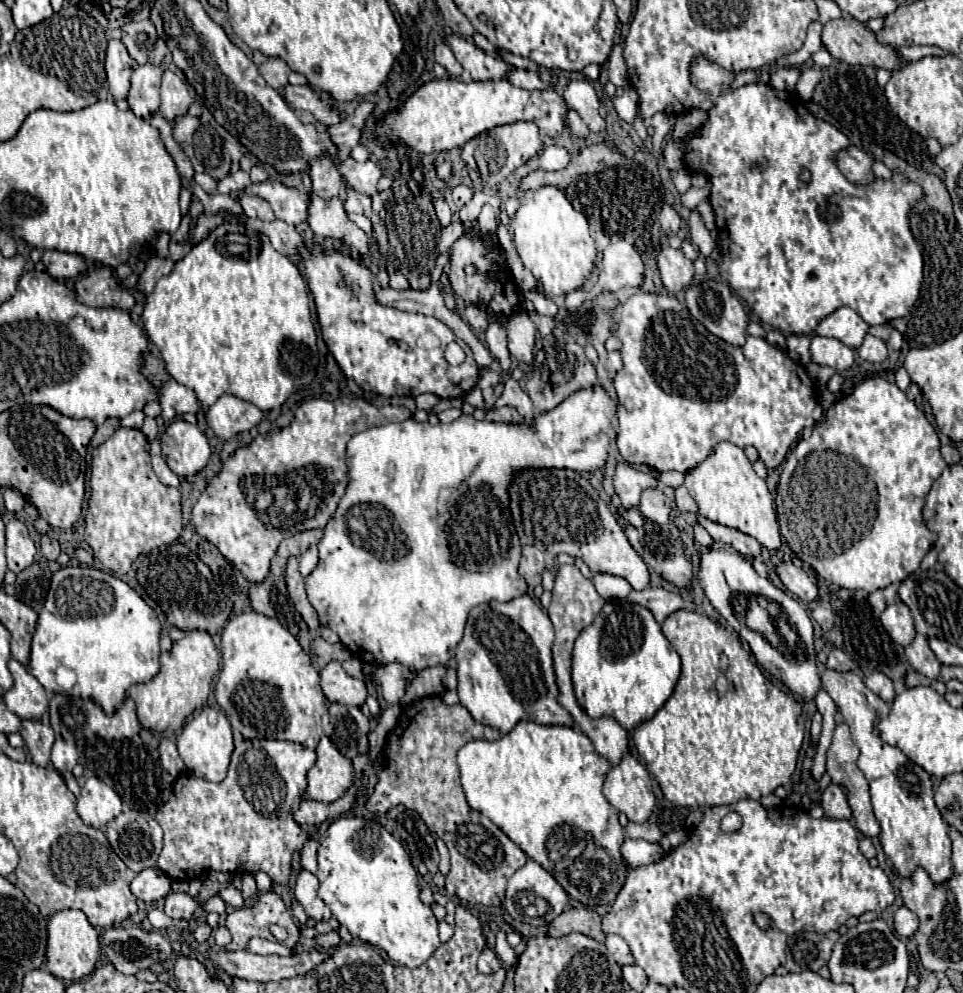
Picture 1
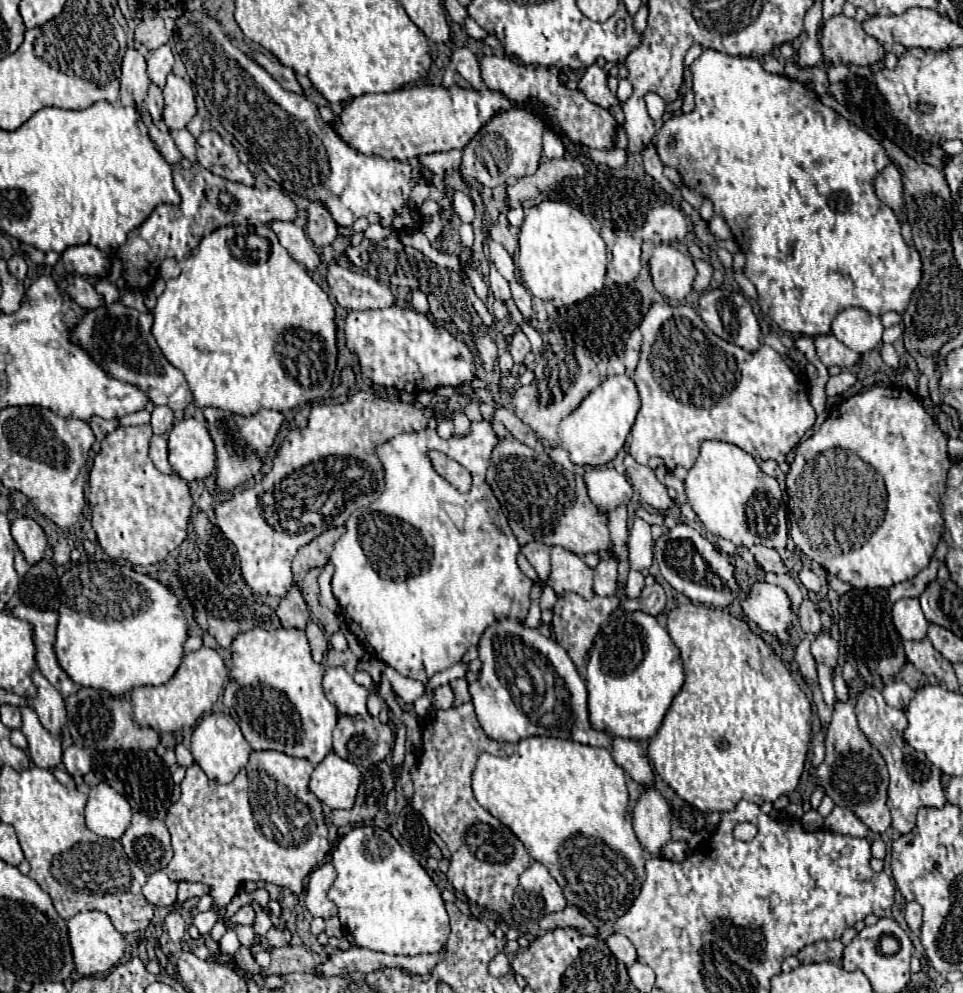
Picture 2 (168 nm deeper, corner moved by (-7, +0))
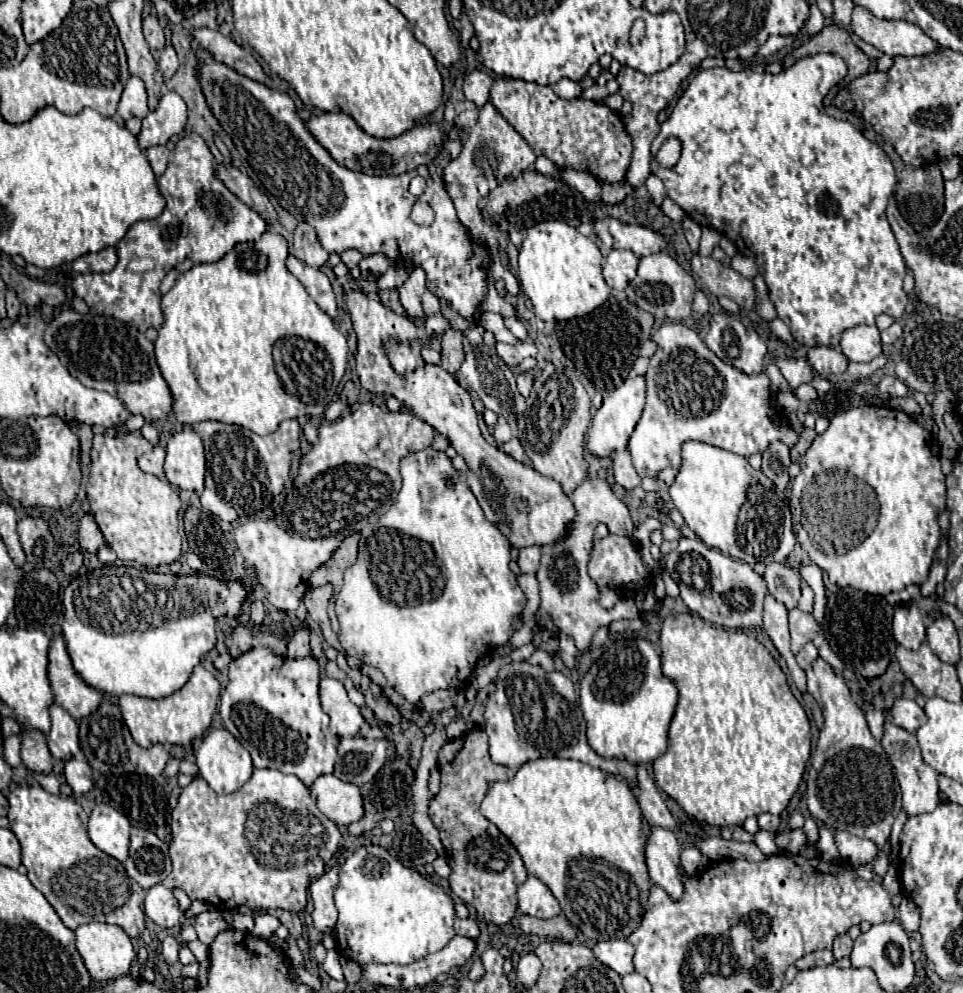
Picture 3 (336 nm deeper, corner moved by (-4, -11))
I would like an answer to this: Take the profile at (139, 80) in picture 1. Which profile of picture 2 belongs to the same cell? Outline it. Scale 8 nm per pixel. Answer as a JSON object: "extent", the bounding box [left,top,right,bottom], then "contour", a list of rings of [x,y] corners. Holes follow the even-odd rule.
{"extent":[148,45,174,89],"contour":[[[164,45],[148,57],[148,79],[162,89],[166,83],[166,75],[172,71],[172,67],[174,67],[174,55],[170,47]]]}

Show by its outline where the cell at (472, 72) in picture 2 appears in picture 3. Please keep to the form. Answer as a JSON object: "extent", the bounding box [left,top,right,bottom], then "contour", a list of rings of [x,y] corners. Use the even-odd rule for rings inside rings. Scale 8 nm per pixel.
{"extent":[463,70,493,108],"contour":[[[473,70],[467,78],[465,78],[465,84],[463,84],[463,92],[465,92],[465,98],[475,102],[477,108],[483,108],[483,104],[489,100],[489,90],[493,86],[493,78],[481,70]]]}

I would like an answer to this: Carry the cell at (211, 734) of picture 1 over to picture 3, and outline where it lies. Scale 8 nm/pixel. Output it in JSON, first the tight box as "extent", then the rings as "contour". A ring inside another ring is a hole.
{"extent":[197,728,253,794],"contour":[[[225,728],[219,730],[211,730],[199,750],[197,750],[197,766],[199,766],[199,774],[201,778],[205,778],[205,782],[217,792],[217,794],[231,794],[237,792],[253,774],[253,764],[251,764],[251,756],[249,752],[241,746],[241,742]]]}

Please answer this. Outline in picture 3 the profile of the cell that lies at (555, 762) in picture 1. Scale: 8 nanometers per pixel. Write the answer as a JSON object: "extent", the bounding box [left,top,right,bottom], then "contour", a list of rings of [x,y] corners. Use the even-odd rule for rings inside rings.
{"extent":[481,758,651,938],"contour":[[[539,758],[523,764],[513,780],[491,784],[481,812],[511,840],[525,862],[527,874],[539,878],[553,892],[567,920],[587,938],[627,938],[639,928],[651,888],[645,864],[645,844],[651,828],[627,782],[577,760]]]}

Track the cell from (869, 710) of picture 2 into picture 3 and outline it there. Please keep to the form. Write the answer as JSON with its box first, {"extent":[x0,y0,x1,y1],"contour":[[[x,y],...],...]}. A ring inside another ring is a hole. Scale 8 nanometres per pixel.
{"extent":[881,722,939,816],"contour":[[[885,722],[885,736],[881,740],[885,752],[891,758],[891,764],[895,768],[897,774],[897,782],[901,786],[903,792],[903,810],[909,816],[921,814],[921,812],[933,812],[933,808],[937,808],[939,804],[939,788],[937,788],[937,772],[923,762],[921,758],[921,748],[917,744],[917,738],[913,732],[907,732],[895,724]]]}

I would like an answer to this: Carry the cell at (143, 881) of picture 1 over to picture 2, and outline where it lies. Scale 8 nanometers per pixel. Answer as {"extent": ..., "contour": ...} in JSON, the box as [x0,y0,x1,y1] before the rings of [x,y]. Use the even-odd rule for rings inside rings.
{"extent":[142,869,178,907],"contour":[[[160,869],[148,877],[142,893],[152,905],[168,907],[176,903],[176,889],[178,889],[178,883],[170,881],[168,875]]]}

